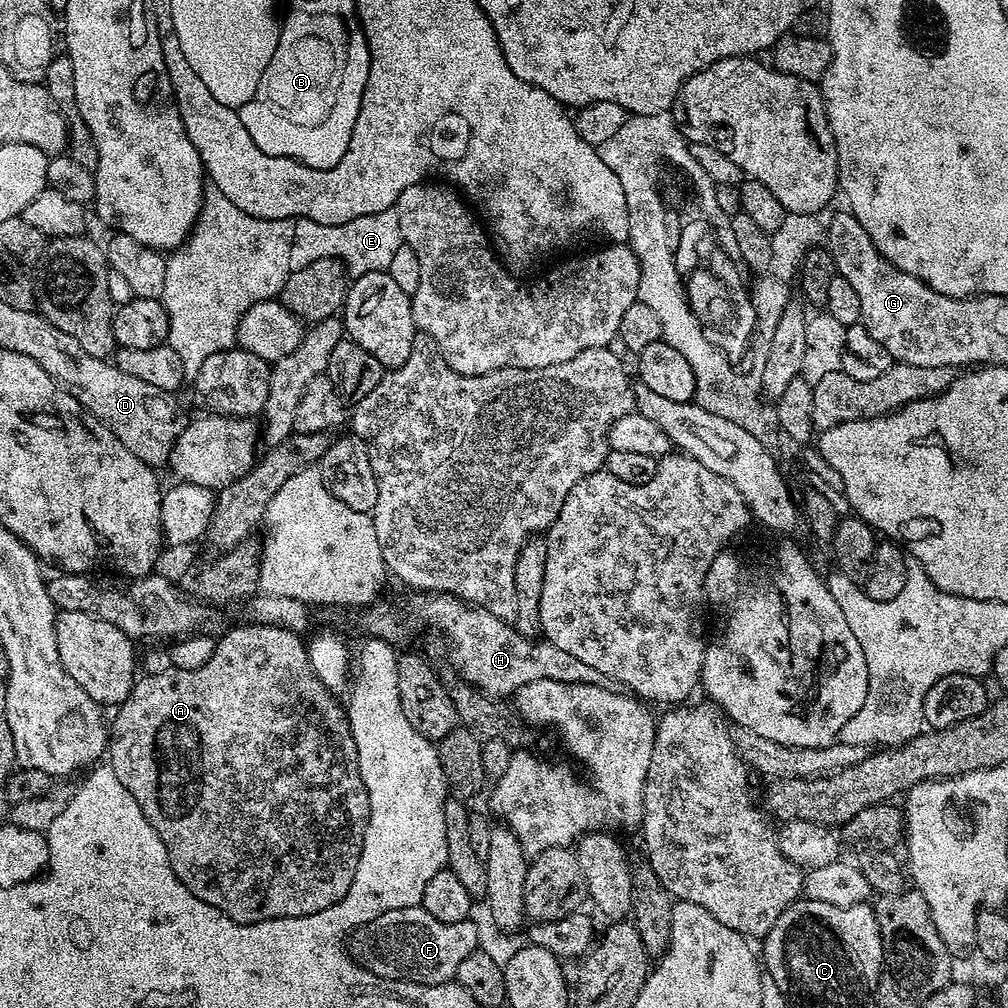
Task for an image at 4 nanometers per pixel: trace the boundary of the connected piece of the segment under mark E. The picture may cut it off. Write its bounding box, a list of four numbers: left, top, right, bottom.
[290,208,404,277]

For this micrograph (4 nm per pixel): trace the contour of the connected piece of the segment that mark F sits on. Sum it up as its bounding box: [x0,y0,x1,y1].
[354,906,481,986]

